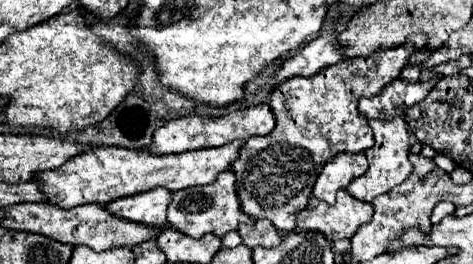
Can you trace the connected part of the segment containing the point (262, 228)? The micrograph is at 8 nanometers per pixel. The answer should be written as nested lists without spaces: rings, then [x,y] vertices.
[[[268,220],[242,224],[238,228],[238,234],[242,238],[242,244],[246,244],[248,248],[256,248],[256,246],[272,248],[272,246],[280,246],[282,242],[282,236],[278,234],[276,228],[272,228],[272,224],[268,224]]]

